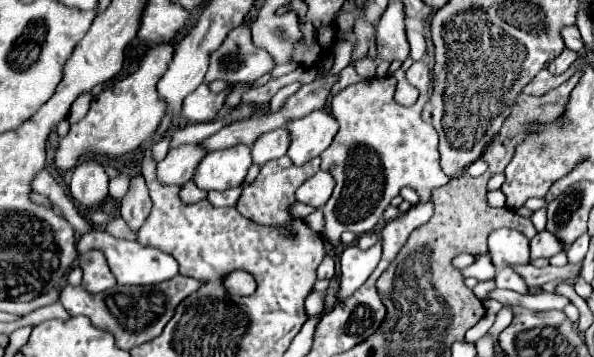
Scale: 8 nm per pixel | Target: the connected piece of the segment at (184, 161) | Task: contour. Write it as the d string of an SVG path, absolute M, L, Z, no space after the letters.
M196 142L196 144L180 144L168 152L168 156L158 162L158 180L162 184L186 184L194 178L196 166L202 162L202 158L208 154L208 150Z

